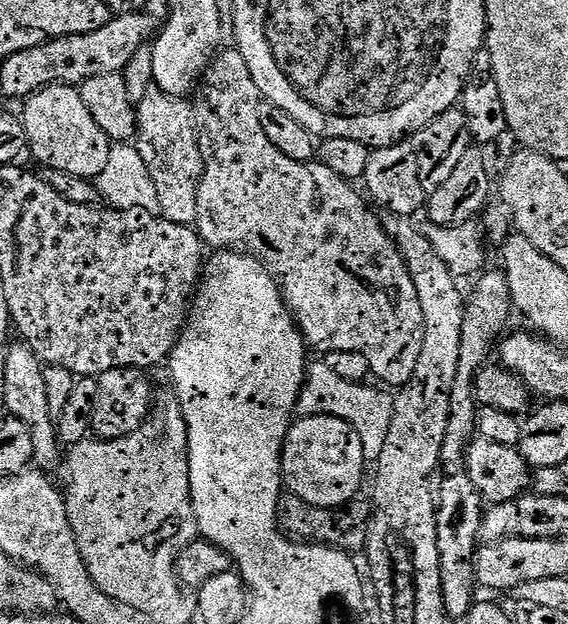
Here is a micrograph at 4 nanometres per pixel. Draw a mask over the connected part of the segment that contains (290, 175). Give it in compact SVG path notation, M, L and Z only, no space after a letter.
M218 50L213 56L213 62L201 76L199 86L191 99L193 121L197 125L197 140L205 166L199 185L199 213L195 224L195 230L200 235L202 244L209 249L240 249L255 256L277 280L281 288L281 296L285 298L285 304L288 305L293 320L297 322L301 336L312 350L314 347L317 351L346 351L349 355L362 355L369 362L370 369L382 379L380 380L382 384L390 383L385 385L399 389L404 383L411 381L411 373L415 373L415 365L419 362L423 312L419 306L419 297L415 293L415 284L411 282L411 273L407 273L407 265L395 241L386 233L382 216L370 206L366 196L360 190L357 192L353 188L356 186L350 180L339 177L339 173L331 173L327 165L316 161L308 163L291 161L291 157L279 153L279 149L275 149L275 145L267 141L267 133L263 133L263 125L259 125L259 105L263 101L263 96L255 85L255 77L251 77L251 69L247 69L247 61L243 61L241 51L225 50Z

